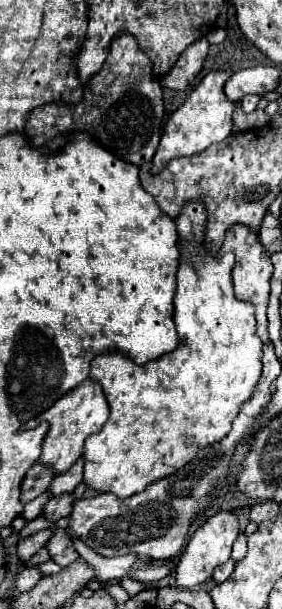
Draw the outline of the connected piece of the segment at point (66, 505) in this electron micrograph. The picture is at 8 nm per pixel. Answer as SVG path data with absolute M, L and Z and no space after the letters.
M72 494L56 496L56 498L52 498L52 500L46 504L44 516L46 516L48 520L54 520L54 522L56 522L56 520L60 520L60 518L64 518L64 516L70 516L72 504L74 504L74 496L72 496Z

